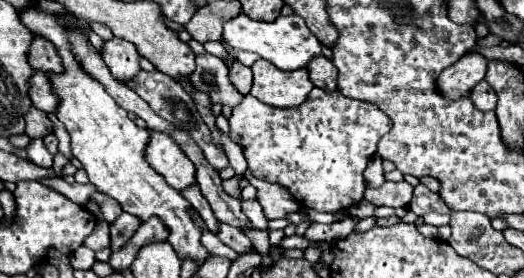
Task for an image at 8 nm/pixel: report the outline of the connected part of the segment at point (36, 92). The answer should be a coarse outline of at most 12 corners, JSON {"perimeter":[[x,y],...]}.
{"perimeter":[[44,71],[30,77],[28,95],[44,113],[56,111],[56,97]]}

